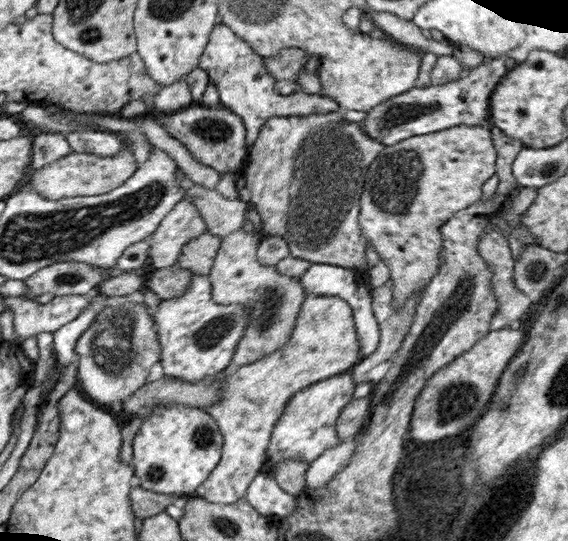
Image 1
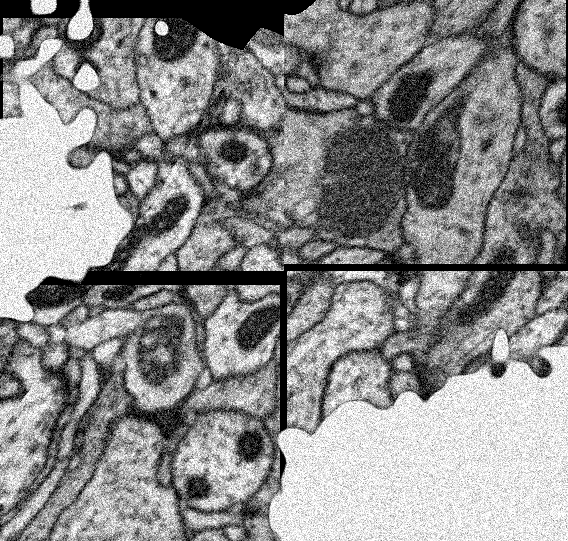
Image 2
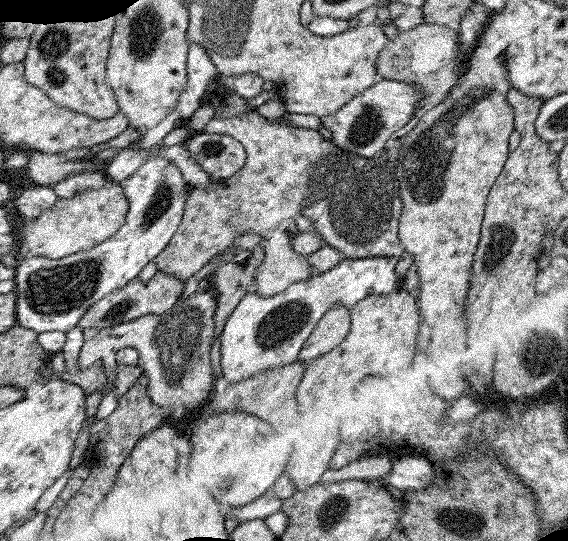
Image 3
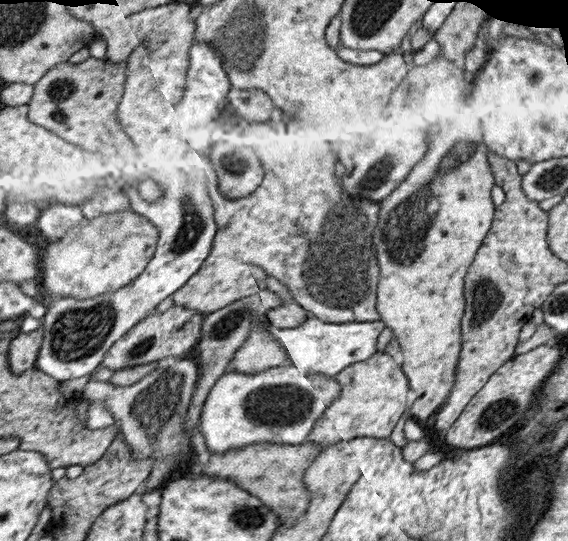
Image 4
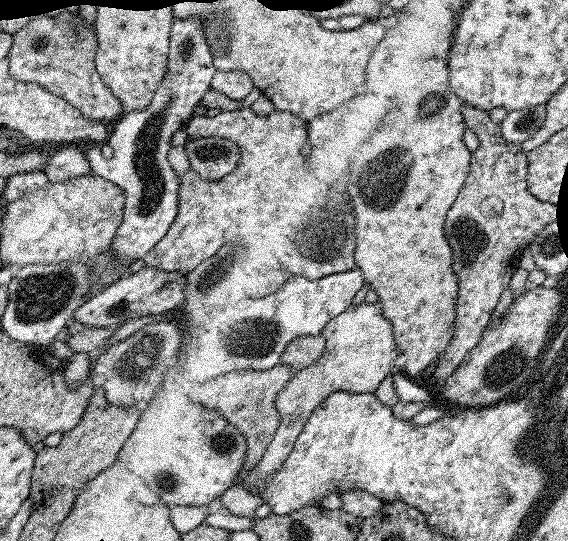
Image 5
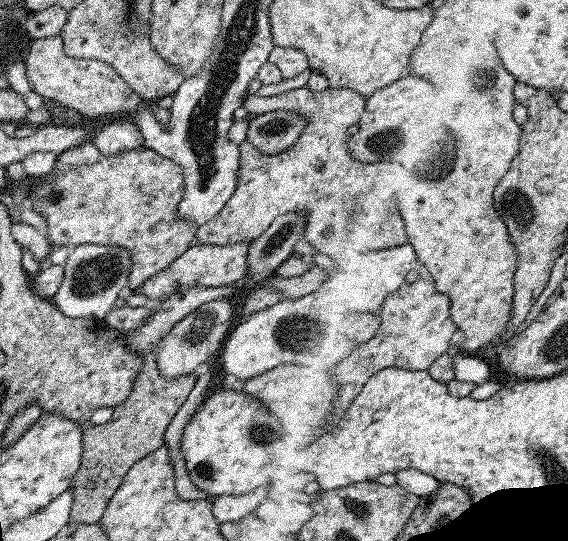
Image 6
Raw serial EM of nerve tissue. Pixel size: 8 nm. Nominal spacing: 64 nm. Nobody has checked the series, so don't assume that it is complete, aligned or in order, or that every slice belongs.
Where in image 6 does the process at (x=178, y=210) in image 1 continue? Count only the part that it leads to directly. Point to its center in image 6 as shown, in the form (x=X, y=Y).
(x=352, y=212)

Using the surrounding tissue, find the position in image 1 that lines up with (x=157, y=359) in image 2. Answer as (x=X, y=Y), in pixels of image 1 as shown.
(x=111, y=346)

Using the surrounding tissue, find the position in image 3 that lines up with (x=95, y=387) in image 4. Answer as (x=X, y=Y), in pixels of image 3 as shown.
(x=84, y=339)

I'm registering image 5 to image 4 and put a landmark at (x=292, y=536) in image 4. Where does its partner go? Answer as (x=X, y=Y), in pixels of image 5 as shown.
(x=262, y=460)

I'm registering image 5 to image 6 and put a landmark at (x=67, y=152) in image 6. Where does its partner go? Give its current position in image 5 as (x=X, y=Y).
(x=14, y=175)

